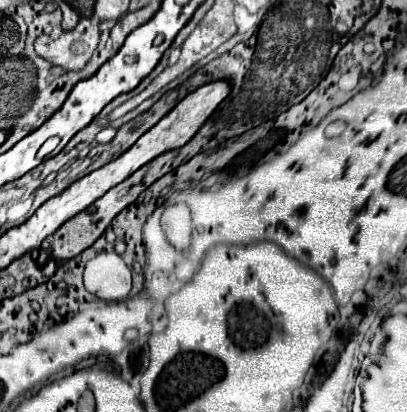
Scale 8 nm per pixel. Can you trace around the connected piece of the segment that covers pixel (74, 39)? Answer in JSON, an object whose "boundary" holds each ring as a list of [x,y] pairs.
{"boundary":[[[83,17],[75,29],[65,31],[55,39],[51,35],[39,35],[35,39],[35,51],[51,65],[77,71],[87,65],[97,43],[99,23],[89,17]]]}

